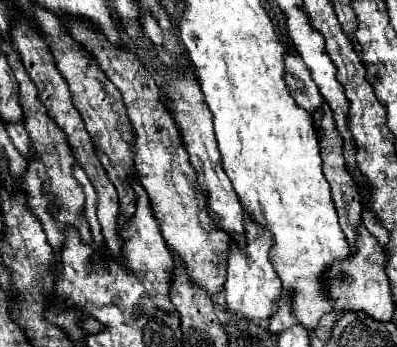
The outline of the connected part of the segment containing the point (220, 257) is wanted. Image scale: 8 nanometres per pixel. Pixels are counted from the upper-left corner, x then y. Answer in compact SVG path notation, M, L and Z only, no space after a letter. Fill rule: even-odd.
M68 18L68 28L72 38L88 48L88 52L98 60L104 74L122 92L124 104L128 108L128 118L136 132L138 180L150 196L154 218L160 224L160 232L168 248L180 254L194 284L204 288L208 296L218 294L226 282L230 236L220 230L220 226L214 226L214 218L208 210L208 200L204 198L204 194L200 194L200 190L196 190L196 170L192 170L192 164L188 162L188 152L180 142L178 126L170 110L162 102L162 94L154 76L140 64L140 60L128 46L112 46L112 42L100 38L100 34L96 34L96 30L88 26L88 22L80 22L80 18Z

